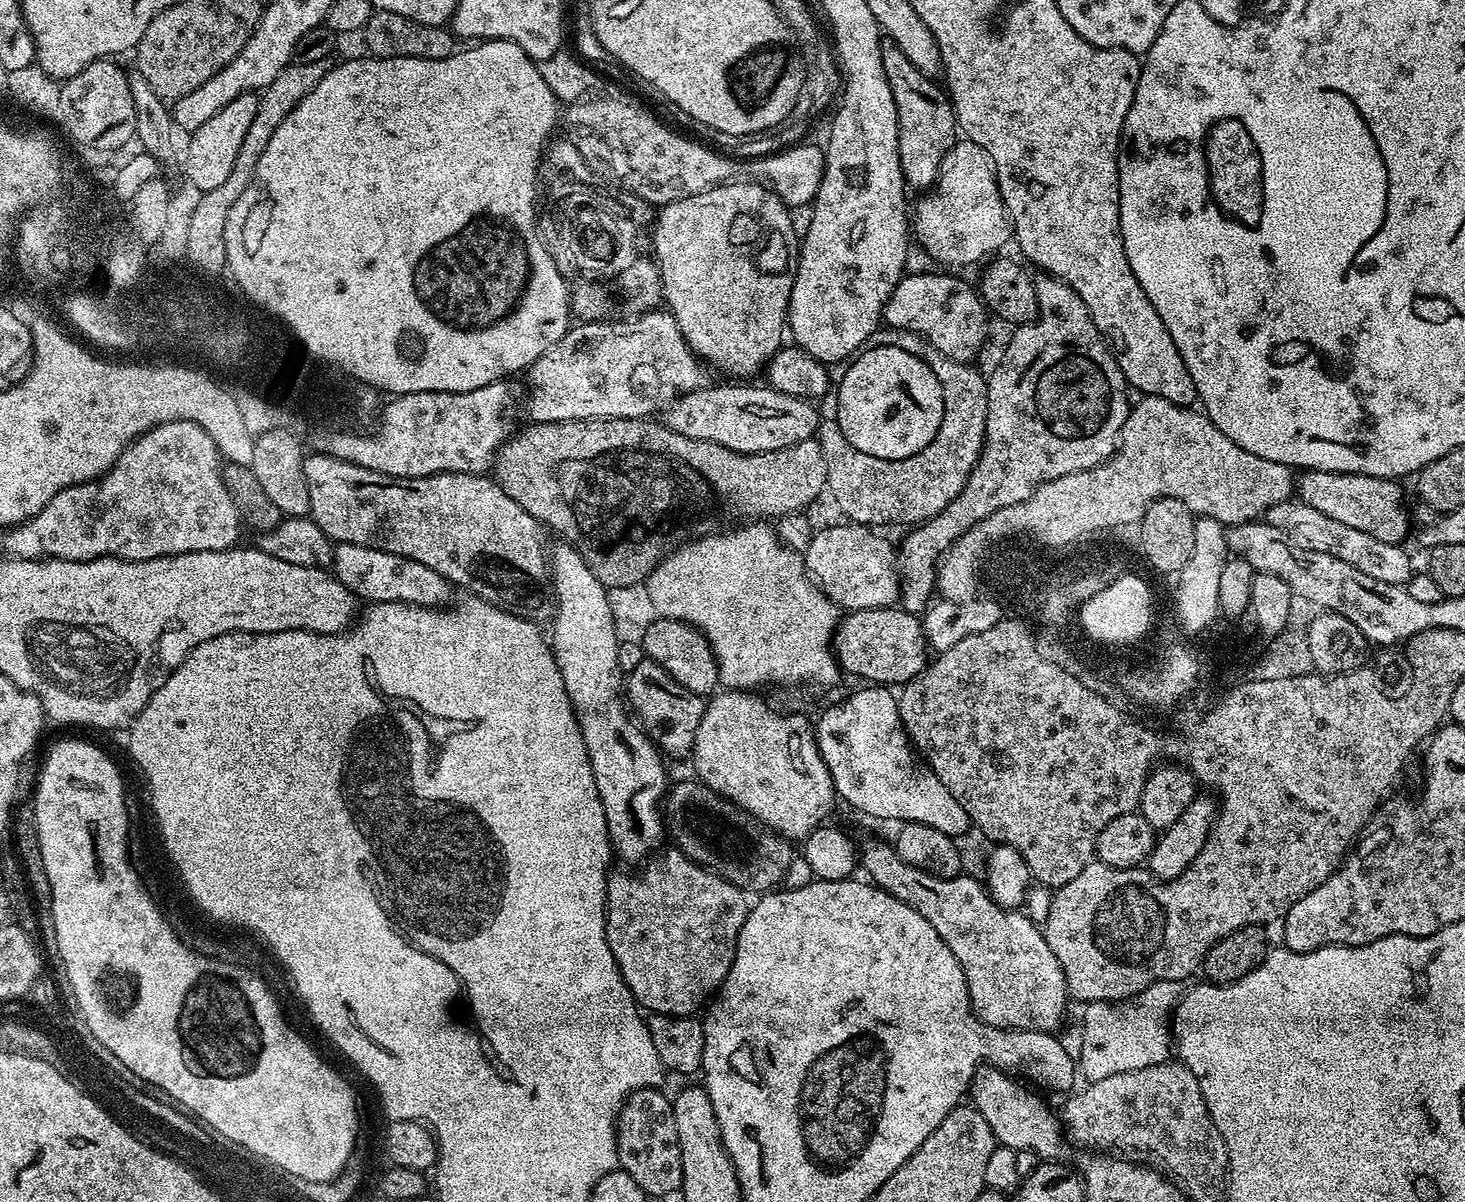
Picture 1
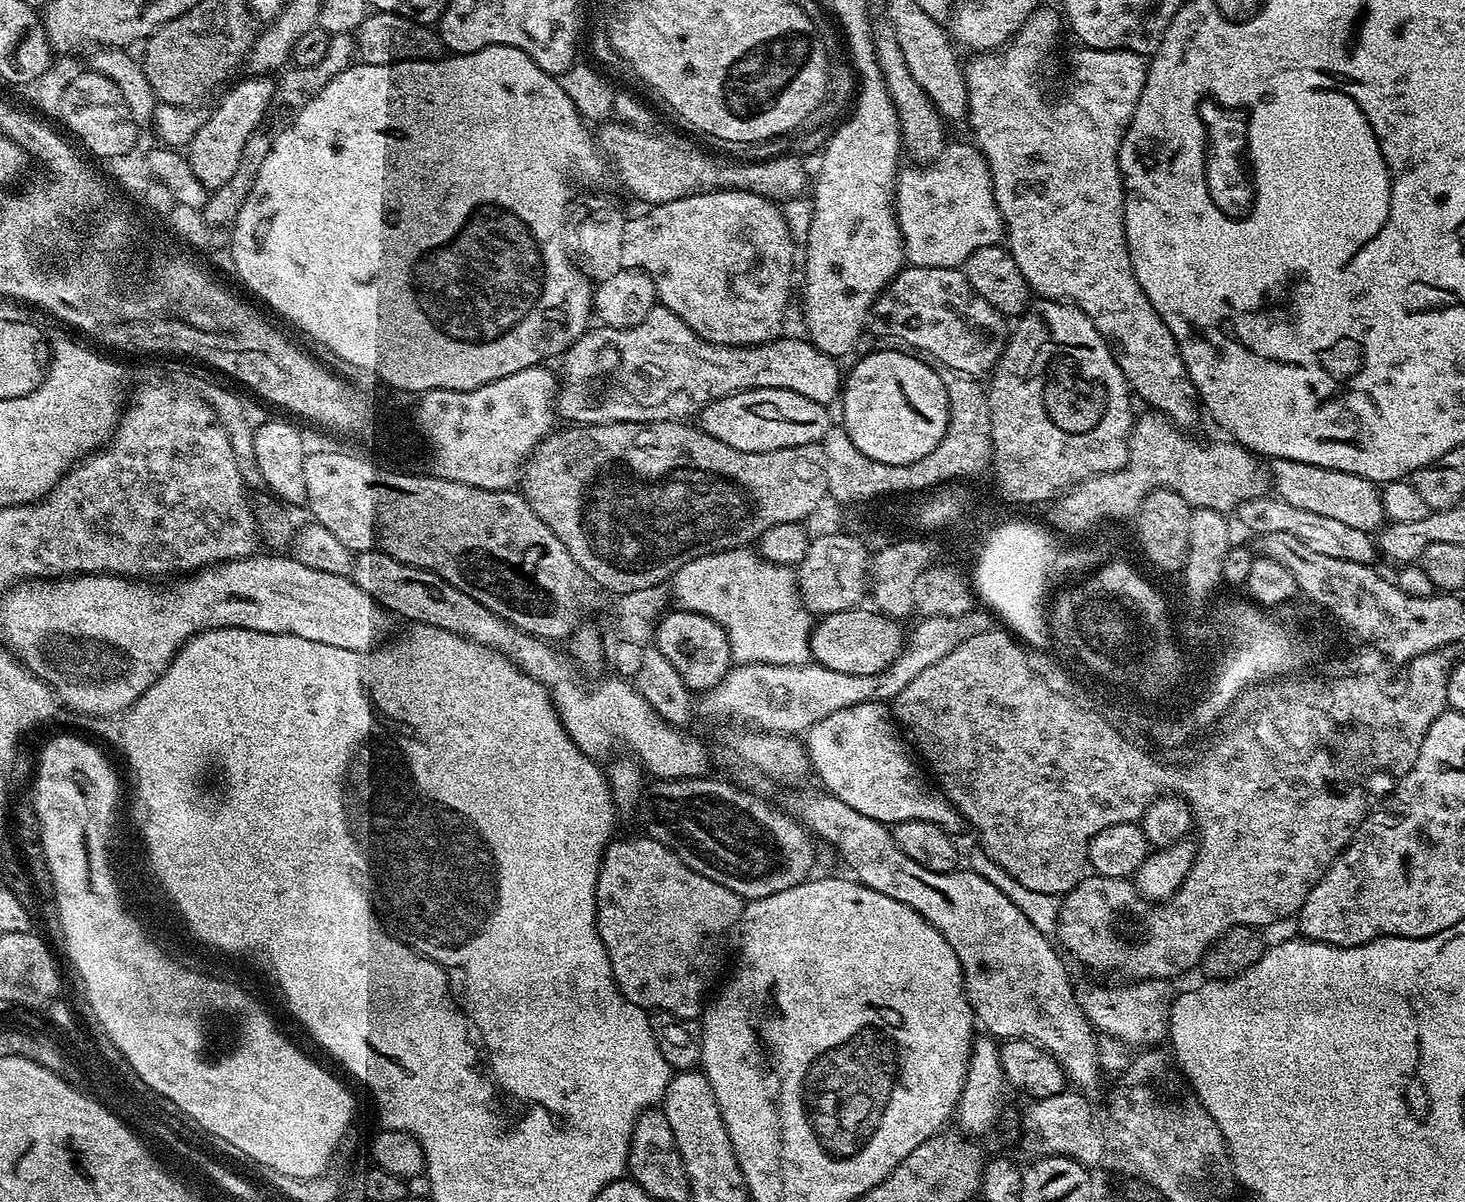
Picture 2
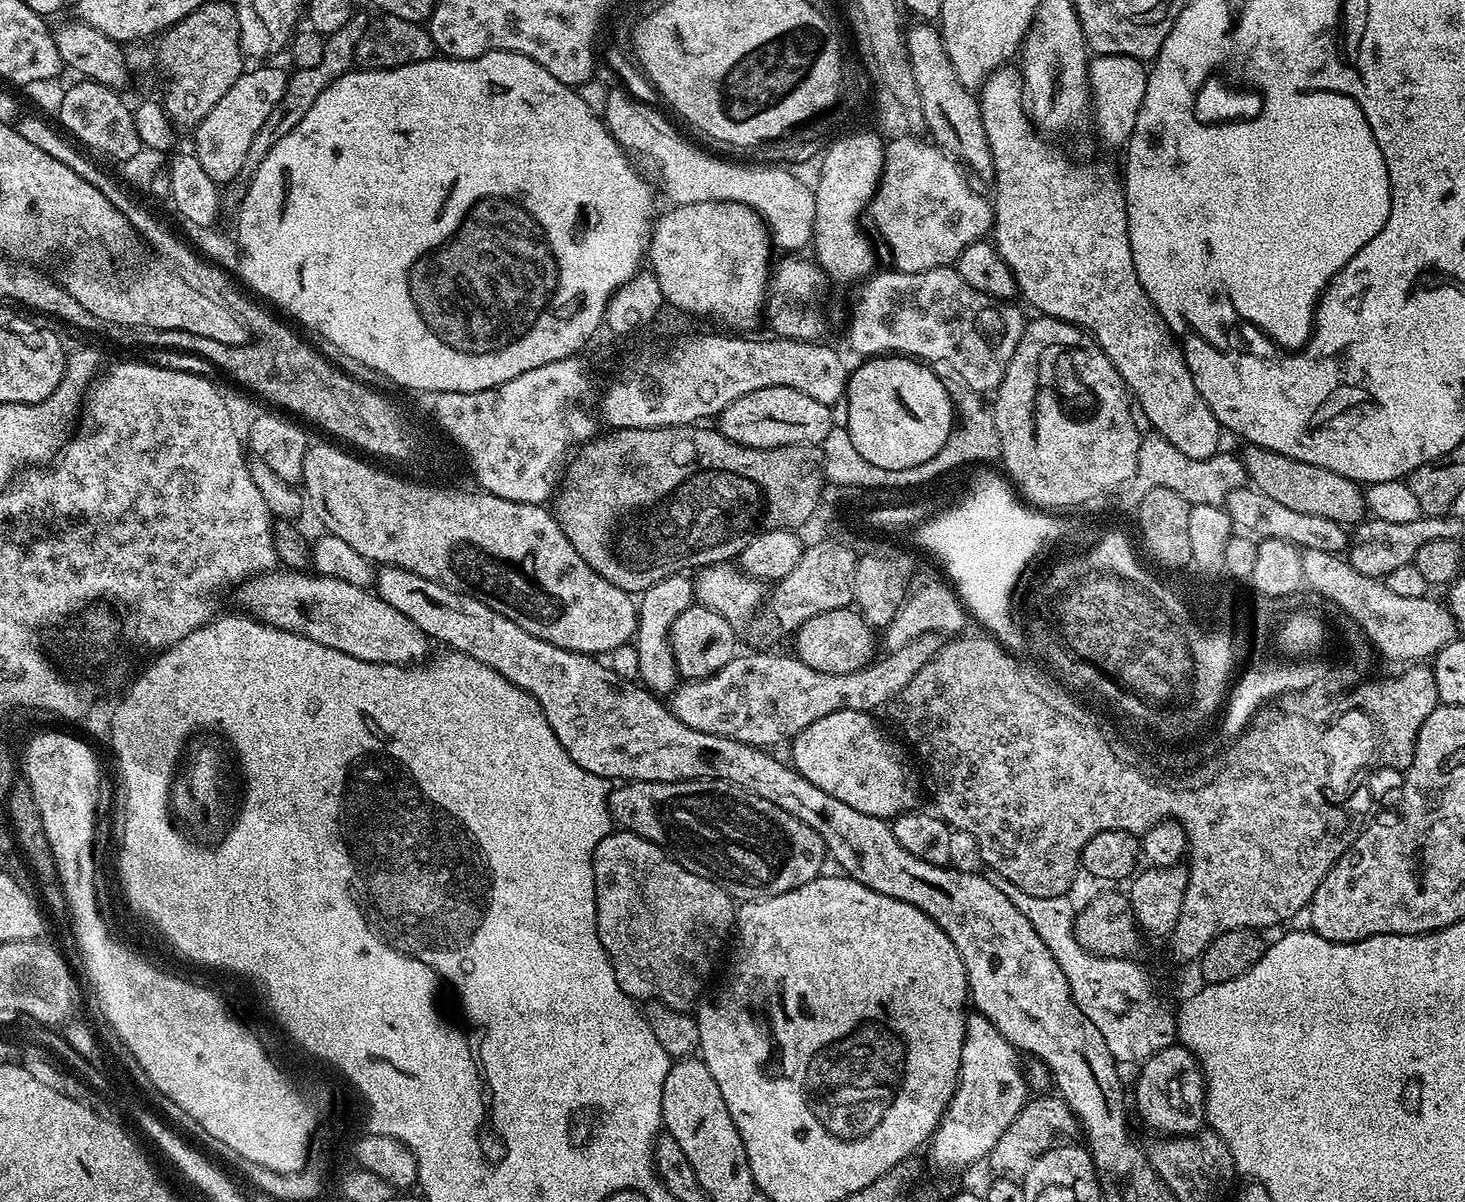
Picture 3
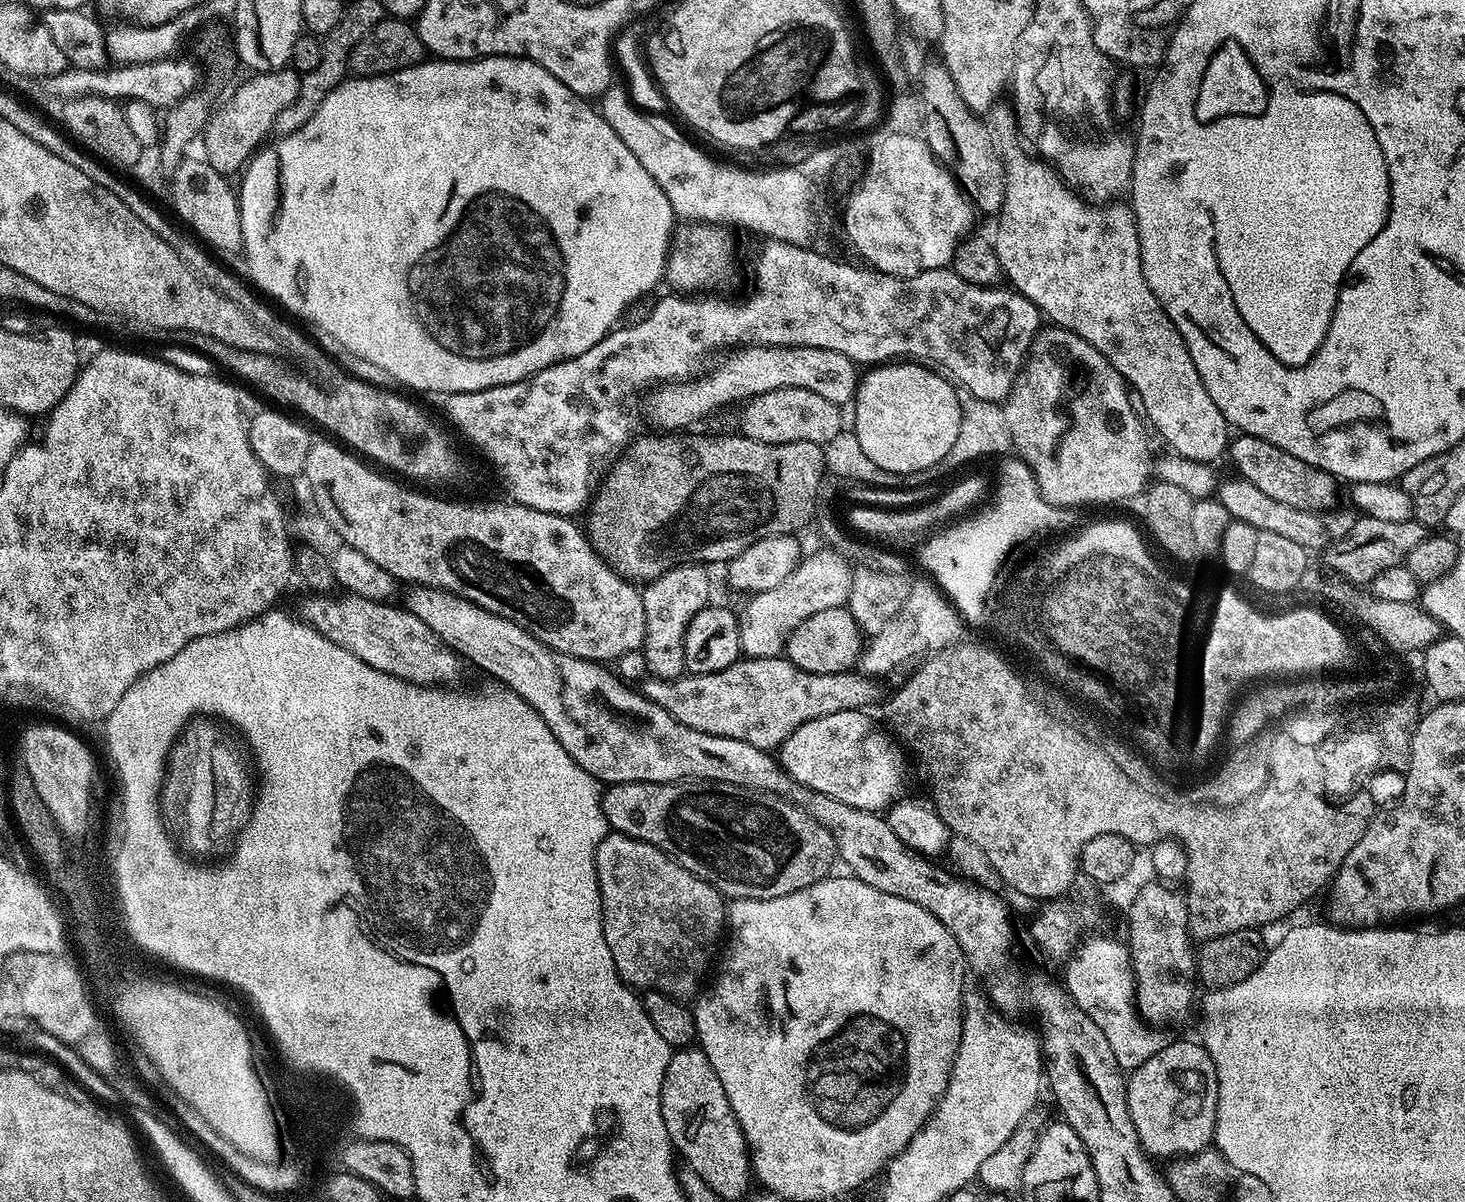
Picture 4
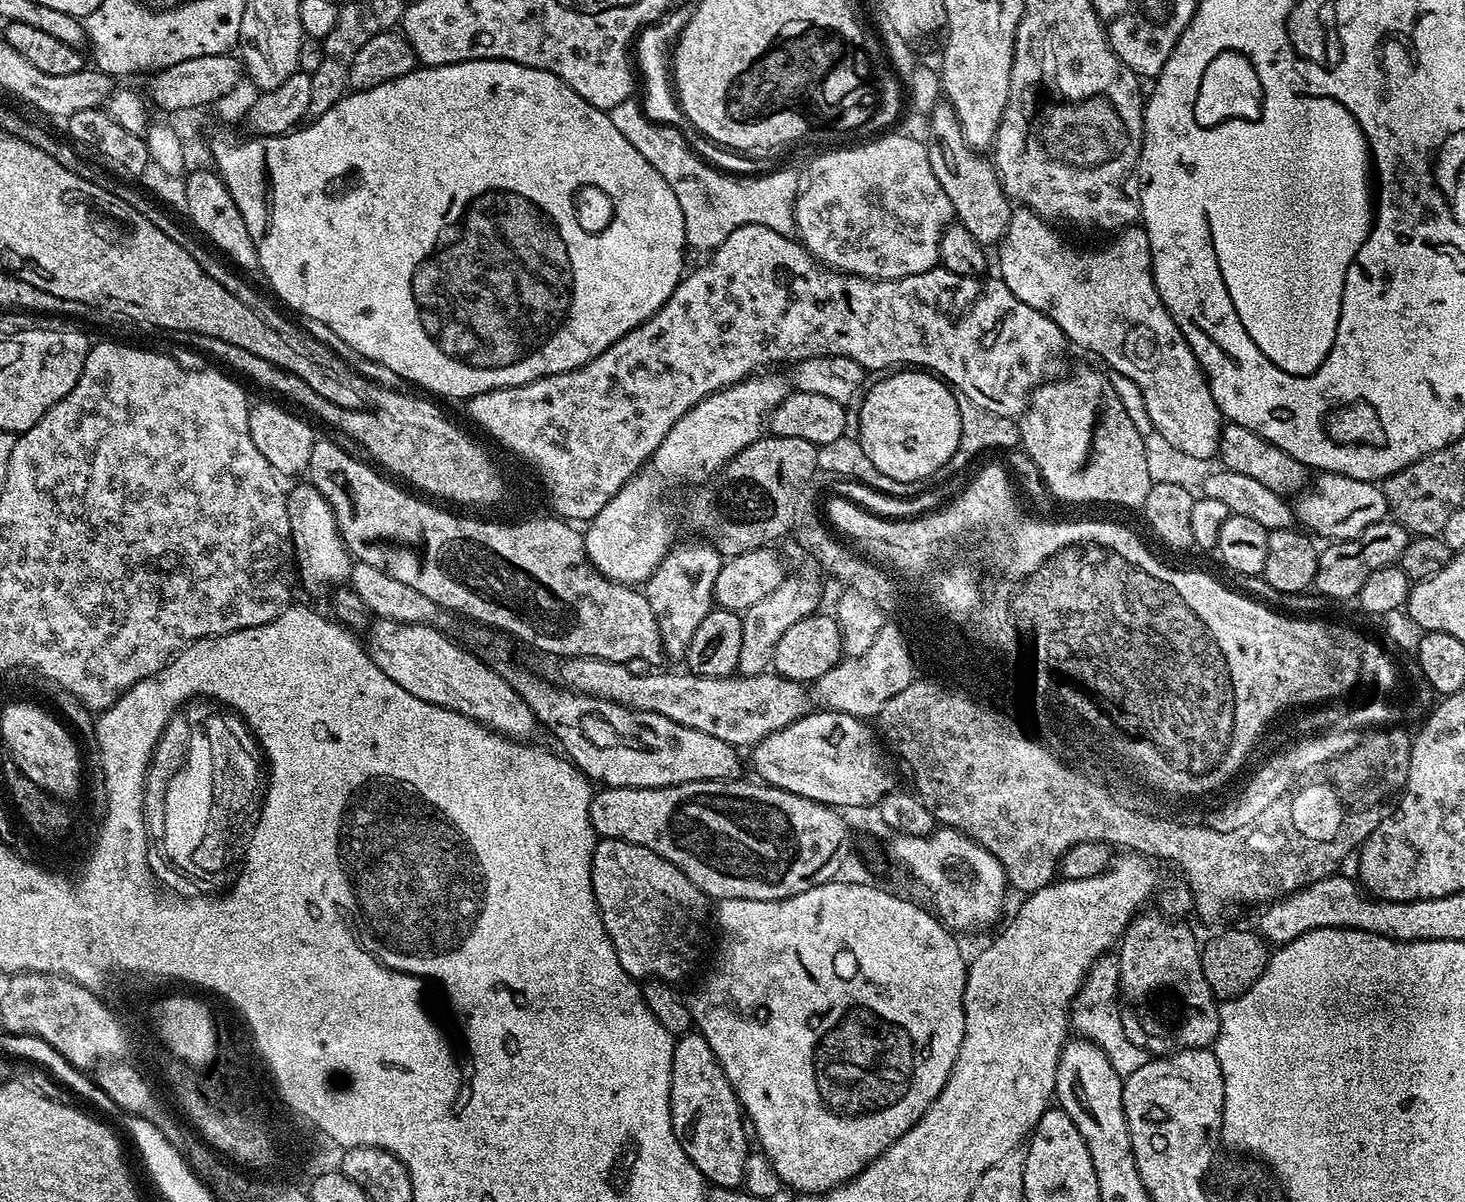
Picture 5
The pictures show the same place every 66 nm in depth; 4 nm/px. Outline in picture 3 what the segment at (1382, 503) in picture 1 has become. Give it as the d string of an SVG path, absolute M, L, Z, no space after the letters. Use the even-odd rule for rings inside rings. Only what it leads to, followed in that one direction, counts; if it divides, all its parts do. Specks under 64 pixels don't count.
M1248 444L1245 449L1242 459L1251 487L1275 498L1281 506L1302 514L1318 514L1318 518L1330 518L1345 526L1355 526L1365 519L1366 496L1356 481L1342 474L1334 474L1334 470L1260 448L1257 444Z

